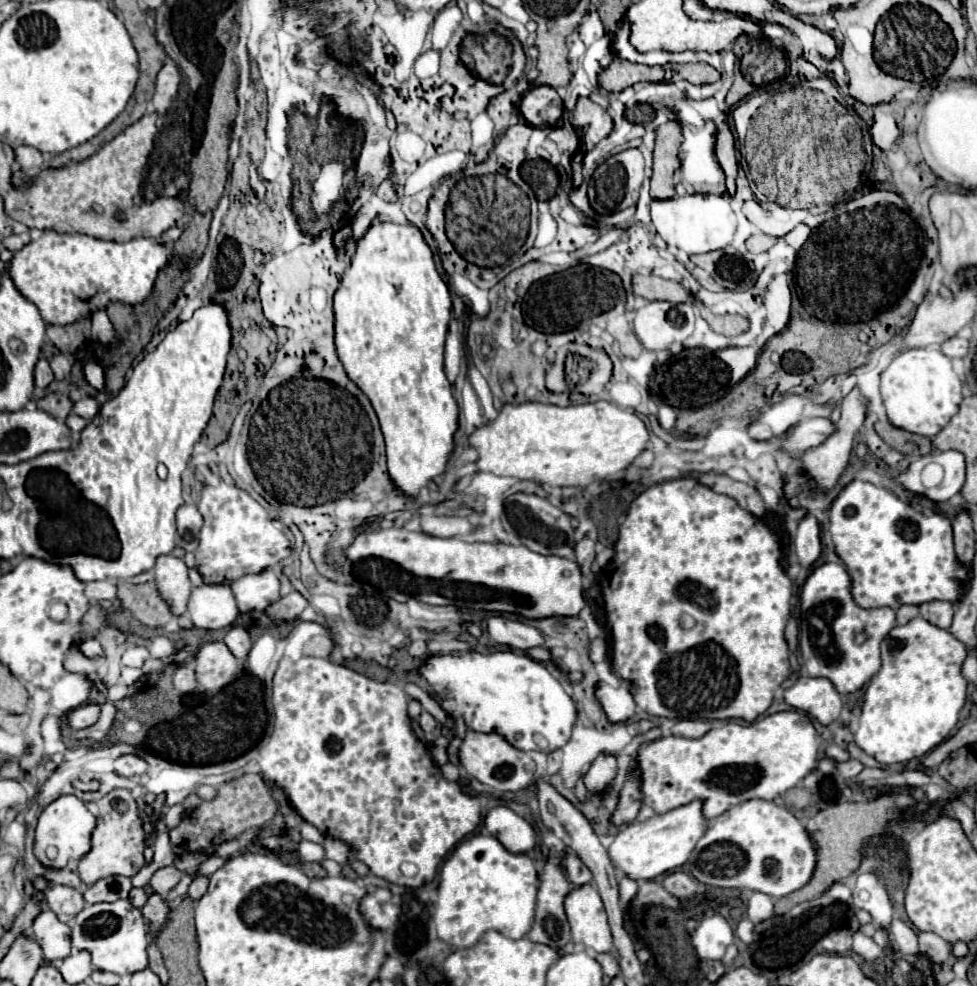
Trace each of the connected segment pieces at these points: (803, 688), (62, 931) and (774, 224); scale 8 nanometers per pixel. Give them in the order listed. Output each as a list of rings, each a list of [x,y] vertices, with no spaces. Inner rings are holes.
[[[799,675],[795,685],[787,689],[783,697],[787,705],[805,711],[821,725],[831,725],[841,719],[841,709],[843,709],[841,695],[827,679]]]
[[[41,911],[33,921],[33,931],[47,961],[61,961],[71,953],[71,929],[53,911]]]
[[[761,201],[757,207],[749,209],[747,217],[767,235],[783,237],[787,235],[795,225],[803,223],[807,211],[803,209],[787,209],[773,201]]]

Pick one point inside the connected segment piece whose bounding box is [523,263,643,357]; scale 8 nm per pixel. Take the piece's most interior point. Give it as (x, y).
(553, 305)

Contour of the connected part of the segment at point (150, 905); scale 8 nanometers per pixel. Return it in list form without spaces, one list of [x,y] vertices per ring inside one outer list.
[[[151,893],[149,895],[149,901],[145,903],[145,907],[141,909],[143,917],[149,921],[151,929],[163,929],[163,923],[167,919],[167,913],[169,913],[169,905],[163,901],[161,895],[157,893]]]

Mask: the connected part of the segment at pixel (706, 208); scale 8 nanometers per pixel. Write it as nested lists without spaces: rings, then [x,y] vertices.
[[[695,193],[695,195],[671,197],[671,199],[653,199],[651,219],[657,233],[669,247],[677,247],[689,255],[709,253],[727,247],[737,227],[737,217],[729,201],[721,195],[709,195],[709,193]]]

